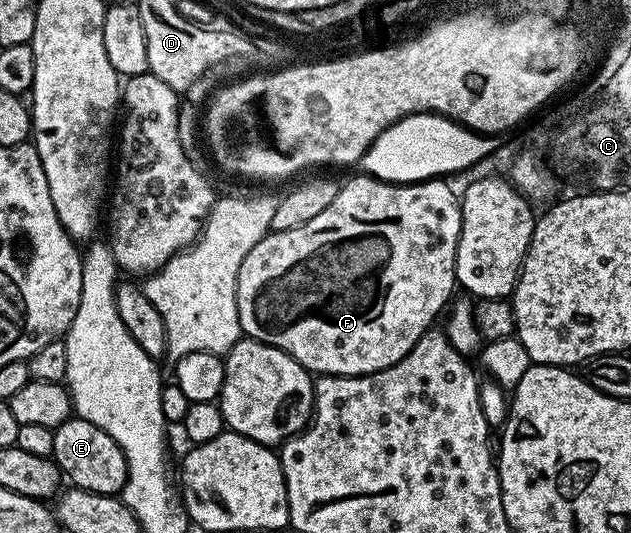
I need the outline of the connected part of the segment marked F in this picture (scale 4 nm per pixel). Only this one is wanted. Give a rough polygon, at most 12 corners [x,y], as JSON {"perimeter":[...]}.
{"perimeter":[[354,177],[266,234],[247,338],[392,367],[455,296],[445,180]]}

